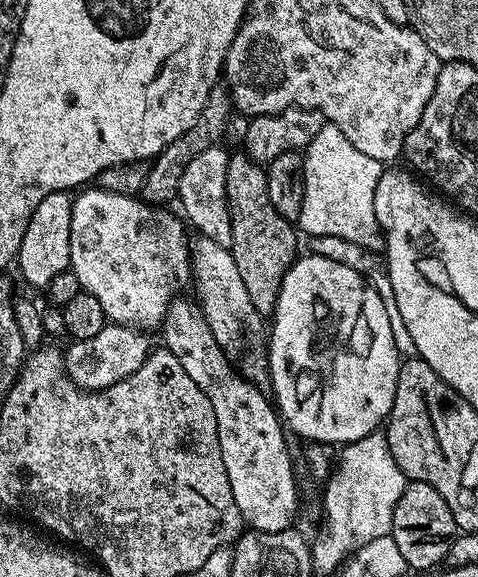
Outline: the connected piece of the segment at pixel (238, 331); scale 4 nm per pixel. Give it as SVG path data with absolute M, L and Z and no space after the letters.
M200 236L197 239L190 246L190 274L194 282L196 278L196 290L200 293L198 303L213 330L214 339L227 352L232 348L238 352L248 350L247 364L243 370L245 377L261 391L269 391L271 382L268 379L266 350L263 345L256 346L260 338L262 316L254 304L250 304L246 284L242 284L242 275L238 272L238 264L234 264L232 251L222 244L214 244L214 240L209 238Z

